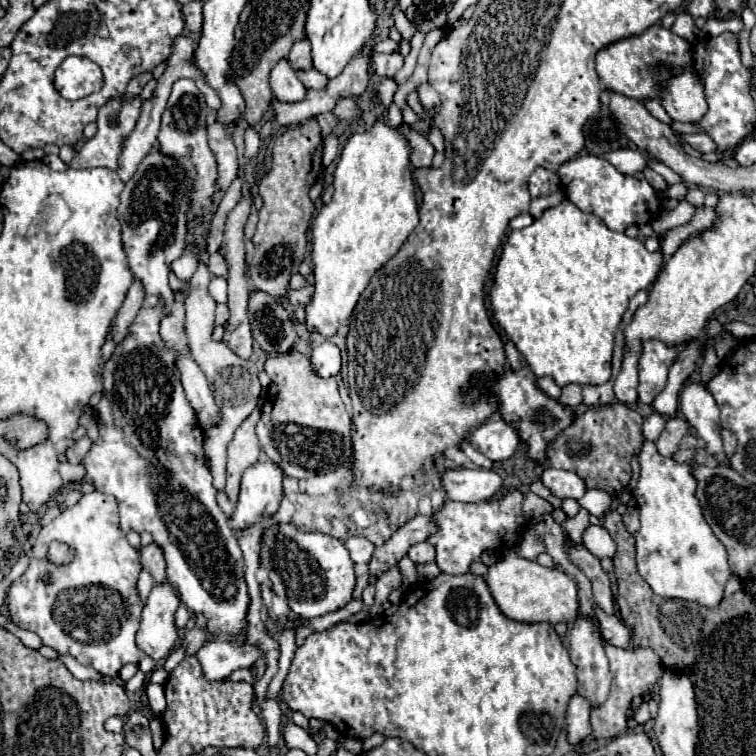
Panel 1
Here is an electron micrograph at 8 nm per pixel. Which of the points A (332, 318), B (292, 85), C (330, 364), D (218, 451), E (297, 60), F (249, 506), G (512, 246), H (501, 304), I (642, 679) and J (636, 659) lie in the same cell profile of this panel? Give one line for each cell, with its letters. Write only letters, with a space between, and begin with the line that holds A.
A
B
C
D
E
F
G H
I J

